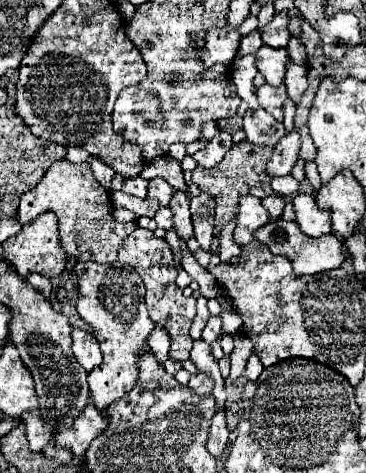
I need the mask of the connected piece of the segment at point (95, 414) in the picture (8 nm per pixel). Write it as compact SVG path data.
M88 400L86 408L80 412L76 424L72 424L70 428L62 428L62 432L56 432L56 442L68 450L72 450L74 456L84 456L84 452L88 450L90 442L102 434L108 426L106 420L106 412L98 412L98 408L94 408L94 402Z

